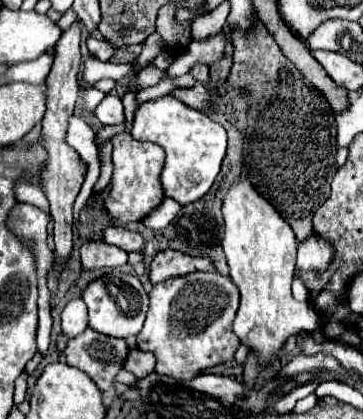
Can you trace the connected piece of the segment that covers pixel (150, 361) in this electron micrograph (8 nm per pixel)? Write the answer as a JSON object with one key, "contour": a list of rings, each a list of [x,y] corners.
{"contour":[[[131,347],[131,353],[129,353],[123,369],[131,371],[137,379],[147,377],[149,373],[155,371],[155,357],[151,357],[151,353],[139,351],[137,347]]]}

